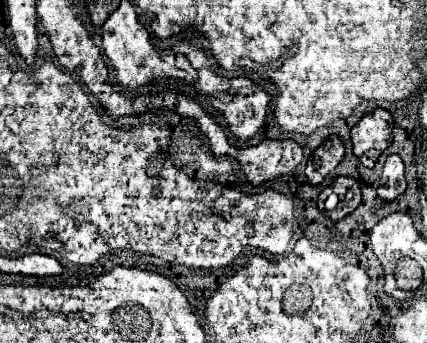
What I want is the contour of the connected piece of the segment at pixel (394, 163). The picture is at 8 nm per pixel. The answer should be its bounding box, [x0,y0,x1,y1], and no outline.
[378,154,406,200]

